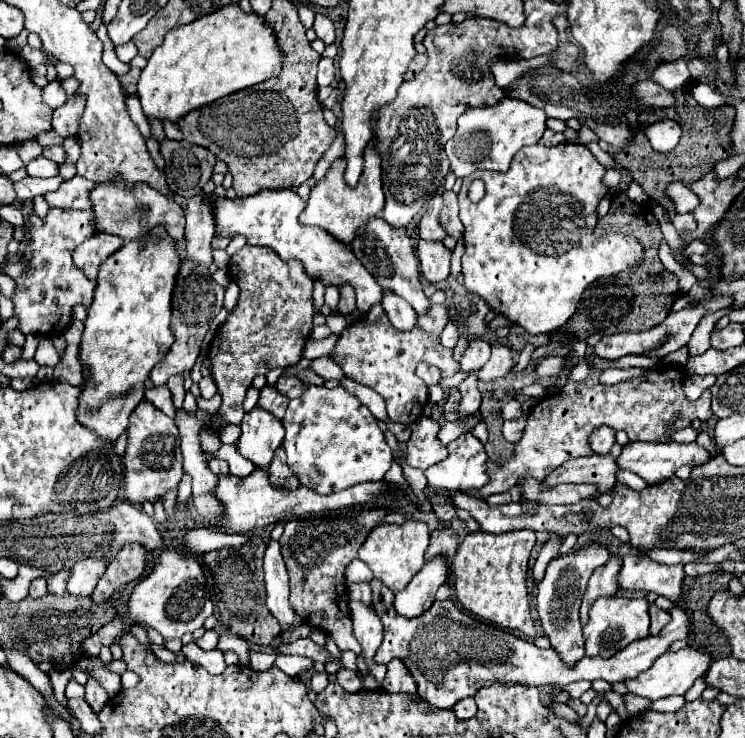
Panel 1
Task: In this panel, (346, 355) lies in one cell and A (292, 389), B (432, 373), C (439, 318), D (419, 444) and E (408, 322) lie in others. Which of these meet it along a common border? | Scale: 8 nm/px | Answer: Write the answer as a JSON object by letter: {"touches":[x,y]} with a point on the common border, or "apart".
{"A":"apart","B":{"touches":[431,365]},"C":{"touches":[427,332]},"D":{"touches":[416,421]},"E":{"touches":[395,327]}}

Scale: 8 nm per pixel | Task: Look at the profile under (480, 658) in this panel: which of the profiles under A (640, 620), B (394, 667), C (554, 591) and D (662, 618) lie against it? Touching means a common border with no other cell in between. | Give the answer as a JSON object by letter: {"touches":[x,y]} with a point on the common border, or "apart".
{"A":{"touches":[618,651]},"B":{"touches":[408,670]},"C":{"touches":[563,659]},"D":{"touches":[663,626]}}

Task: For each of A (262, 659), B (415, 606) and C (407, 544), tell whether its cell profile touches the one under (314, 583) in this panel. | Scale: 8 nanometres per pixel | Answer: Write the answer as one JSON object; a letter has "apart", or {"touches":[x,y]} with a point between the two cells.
{"A":"apart","B":"apart","C":{"touches":[365,540]}}

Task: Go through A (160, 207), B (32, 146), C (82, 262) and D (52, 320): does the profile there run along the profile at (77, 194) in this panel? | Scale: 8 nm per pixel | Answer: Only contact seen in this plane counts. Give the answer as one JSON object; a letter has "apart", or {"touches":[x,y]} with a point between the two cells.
{"A":{"touches":[88,196]},"B":"apart","C":"apart","D":{"touches":[70,209]}}

